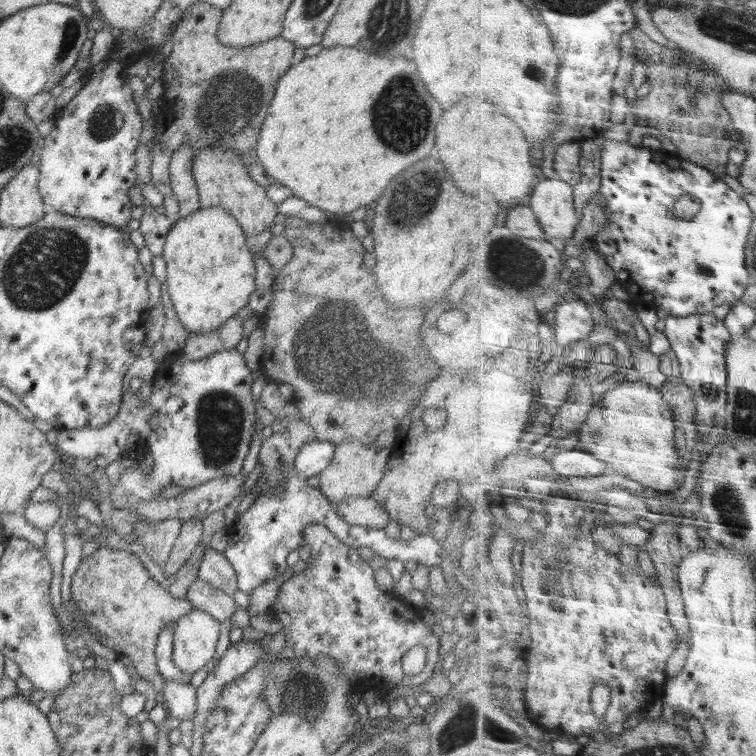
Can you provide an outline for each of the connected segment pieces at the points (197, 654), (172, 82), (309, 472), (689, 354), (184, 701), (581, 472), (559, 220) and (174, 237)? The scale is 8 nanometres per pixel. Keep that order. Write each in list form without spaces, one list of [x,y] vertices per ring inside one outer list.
[[[192,609],[181,616],[173,634],[174,665],[188,675],[206,669],[216,654],[219,634],[220,622],[207,612]]]
[[[196,1],[182,13],[178,28],[176,28],[176,31],[173,32],[173,36],[171,37],[171,43],[174,46],[172,46],[172,53],[170,56],[166,57],[167,59],[163,70],[163,77],[161,78],[163,81],[164,94],[161,98],[162,104],[158,108],[158,115],[155,116],[155,132],[158,132],[158,134],[155,134],[155,136],[150,138],[149,143],[150,154],[152,155],[152,164],[150,164],[151,183],[163,194],[164,197],[170,194],[170,160],[172,160],[173,152],[177,151],[182,145],[191,146],[194,153],[208,147],[218,147],[219,149],[222,148],[224,150],[234,148],[234,150],[236,150],[238,154],[242,154],[243,157],[245,153],[250,154],[250,151],[256,148],[256,140],[258,140],[258,134],[260,134],[260,126],[262,126],[262,122],[264,122],[264,118],[266,118],[266,112],[268,112],[268,106],[270,106],[270,102],[272,102],[272,98],[275,96],[277,82],[286,73],[286,70],[289,70],[294,61],[293,56],[295,46],[292,42],[289,42],[282,37],[266,40],[266,42],[260,42],[260,44],[256,46],[248,46],[247,48],[233,48],[222,45],[218,41],[216,34],[219,27],[218,22],[221,16],[222,9],[216,9],[215,6],[204,1]]]
[[[314,440],[304,443],[293,462],[295,472],[309,481],[316,480],[330,464],[334,449],[335,445],[331,442]]]
[[[714,313],[695,314],[685,317],[669,315],[664,329],[671,340],[672,349],[681,363],[685,383],[696,391],[697,414],[700,426],[706,431],[716,426],[717,416],[729,403],[729,367],[727,352],[734,340],[731,330]]]
[[[164,679],[161,693],[164,698],[163,708],[168,716],[178,721],[187,718],[193,720],[197,709],[196,691],[197,689],[190,683],[182,684]]]
[[[572,450],[572,452],[560,451],[554,460],[556,472],[564,477],[570,476],[602,476],[613,470],[608,467],[608,463],[596,458],[590,452],[584,450]]]
[[[552,178],[539,184],[528,204],[536,211],[548,240],[559,238],[566,241],[574,238],[580,224],[574,202],[574,186]]]
[[[200,207],[195,213],[189,214],[185,217],[180,217],[169,228],[168,234],[165,236],[165,245],[163,246],[163,259],[166,263],[166,286],[165,294],[172,301],[172,306],[176,312],[180,322],[184,324],[186,330],[190,333],[204,334],[209,333],[211,330],[217,329],[228,318],[235,317],[238,311],[245,306],[248,306],[248,297],[254,292],[254,280],[256,280],[256,269],[254,258],[249,246],[247,245],[247,234],[242,230],[238,221],[230,216],[222,207],[204,208]]]

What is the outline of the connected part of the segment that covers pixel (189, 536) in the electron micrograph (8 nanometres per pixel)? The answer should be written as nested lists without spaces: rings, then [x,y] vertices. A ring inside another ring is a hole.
[[[198,518],[184,521],[180,534],[174,542],[174,547],[168,558],[168,564],[163,566],[164,574],[177,574],[180,567],[184,566],[190,560],[190,556],[194,554],[198,546],[203,540],[203,524]]]

